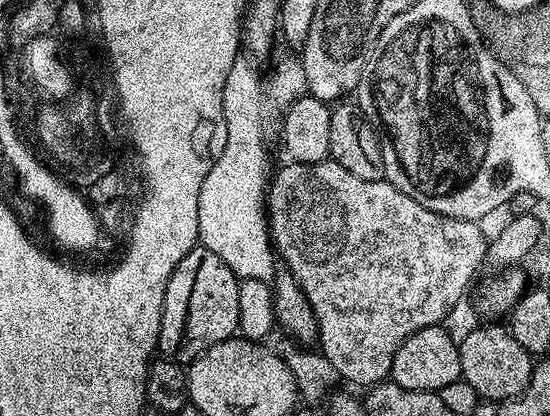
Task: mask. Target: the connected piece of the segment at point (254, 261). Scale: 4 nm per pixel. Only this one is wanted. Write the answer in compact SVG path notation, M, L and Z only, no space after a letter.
M284 57L272 69L272 74L263 81L260 73L244 59L238 59L230 67L224 84L222 107L226 115L226 147L222 147L222 155L210 167L210 175L202 179L202 187L198 195L198 231L199 244L203 248L214 251L226 267L230 267L241 279L262 279L271 282L278 269L274 246L268 228L268 214L266 212L266 180L269 178L268 169L268 128L272 120L279 118L283 110L293 105L297 99L305 96L304 67L299 60Z

